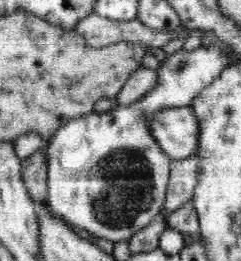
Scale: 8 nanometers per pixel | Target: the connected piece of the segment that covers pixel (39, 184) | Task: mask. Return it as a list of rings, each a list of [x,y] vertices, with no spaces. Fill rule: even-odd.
[[[44,147],[39,148],[34,154],[20,160],[22,167],[22,180],[30,197],[36,203],[46,202],[48,199],[48,163]]]

